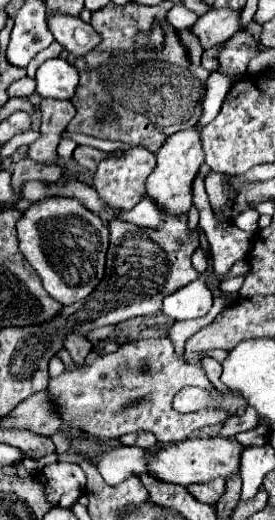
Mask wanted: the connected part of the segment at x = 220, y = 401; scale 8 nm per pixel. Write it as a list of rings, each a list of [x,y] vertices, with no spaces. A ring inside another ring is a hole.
[[[183,388],[173,400],[173,408],[179,412],[193,412],[197,408],[207,407],[225,408],[235,414],[239,408],[247,407],[247,401],[225,392],[205,392],[203,388]]]

